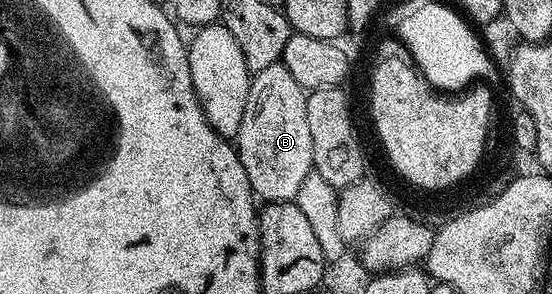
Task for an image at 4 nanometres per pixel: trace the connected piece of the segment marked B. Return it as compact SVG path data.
M281 61L268 65L268 68L255 72L251 78L247 104L243 120L235 136L238 156L248 175L249 184L255 196L263 202L283 203L295 200L304 183L304 178L312 173L312 133L309 132L307 113L307 92L299 85L292 73Z

